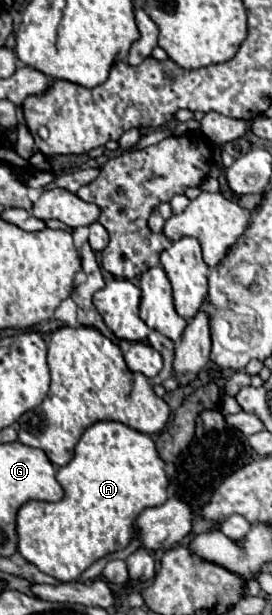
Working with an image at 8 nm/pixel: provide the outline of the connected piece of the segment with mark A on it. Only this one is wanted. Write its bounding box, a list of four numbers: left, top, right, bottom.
[17,421,169,583]

